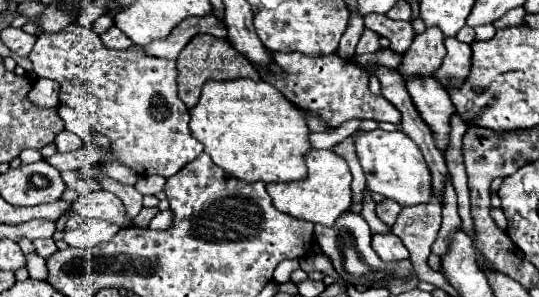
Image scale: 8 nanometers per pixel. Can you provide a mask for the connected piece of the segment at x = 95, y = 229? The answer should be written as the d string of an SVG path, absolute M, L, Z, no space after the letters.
M86 219L78 229L74 231L64 231L64 241L70 247L80 247L80 249L90 249L102 243L108 243L110 237L118 233L116 225L108 225L108 221L100 219Z

